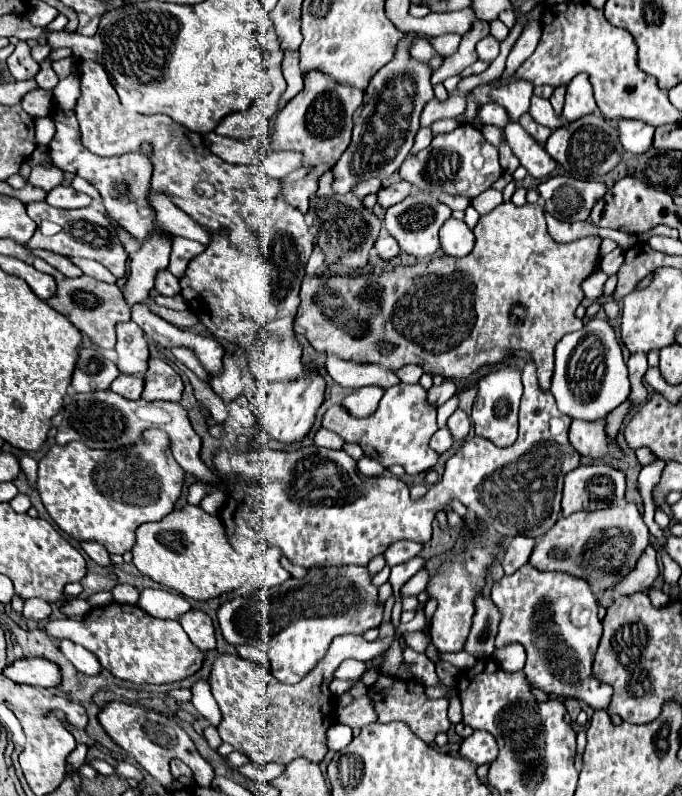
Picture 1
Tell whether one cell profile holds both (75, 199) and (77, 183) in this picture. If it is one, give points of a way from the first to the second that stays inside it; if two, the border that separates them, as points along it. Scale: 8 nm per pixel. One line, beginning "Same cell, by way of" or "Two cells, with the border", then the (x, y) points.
Two cells, with the border (71, 186), (72, 188), (74, 188), (74, 190), (87, 194), (93, 200), (94, 204)

